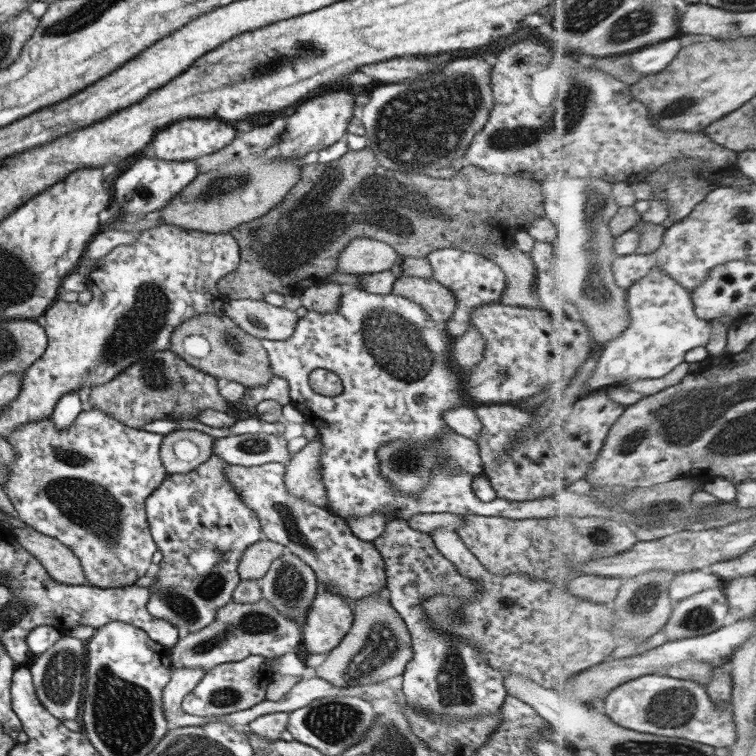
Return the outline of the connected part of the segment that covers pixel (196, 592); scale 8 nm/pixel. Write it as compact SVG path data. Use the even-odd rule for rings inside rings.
M212 453L206 462L190 472L169 473L145 500L148 528L163 554L160 571L154 576L158 581L148 587L151 597L147 607L153 617L172 622L179 630L179 638L209 625L217 610L232 601L233 590L241 581L237 571L240 557L251 544L260 541L260 519L225 477L223 472L227 466L226 461Z

